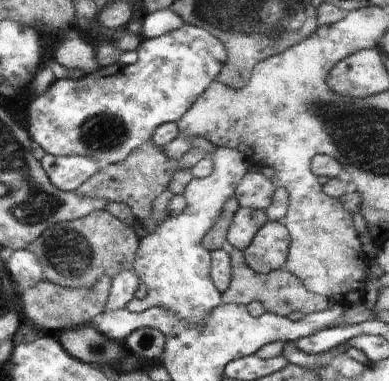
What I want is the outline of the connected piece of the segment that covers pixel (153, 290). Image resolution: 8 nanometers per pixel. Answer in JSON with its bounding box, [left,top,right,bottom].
[125,147,249,325]

